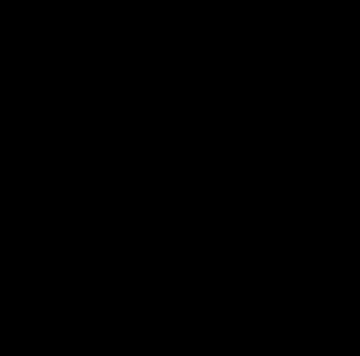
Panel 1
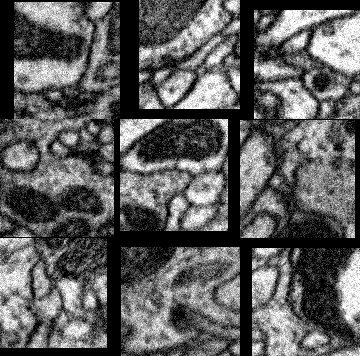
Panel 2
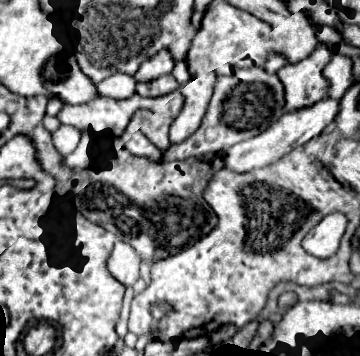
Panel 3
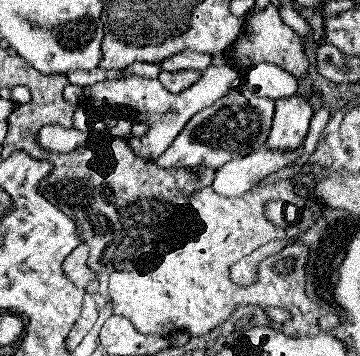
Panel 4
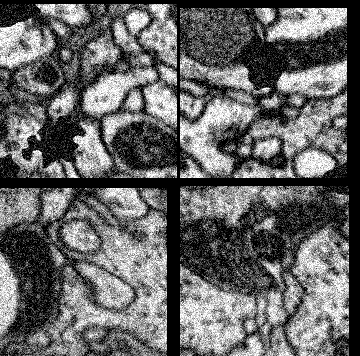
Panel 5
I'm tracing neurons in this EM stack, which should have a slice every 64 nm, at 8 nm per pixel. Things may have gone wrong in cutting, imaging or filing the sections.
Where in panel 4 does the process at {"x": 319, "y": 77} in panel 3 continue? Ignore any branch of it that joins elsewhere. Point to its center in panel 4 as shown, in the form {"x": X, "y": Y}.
{"x": 294, "y": 116}

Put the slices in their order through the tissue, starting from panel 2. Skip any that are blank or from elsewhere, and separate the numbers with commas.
2, 5, 4, 3

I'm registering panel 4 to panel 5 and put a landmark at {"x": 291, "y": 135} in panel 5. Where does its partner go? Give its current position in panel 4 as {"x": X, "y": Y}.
{"x": 72, "y": 110}

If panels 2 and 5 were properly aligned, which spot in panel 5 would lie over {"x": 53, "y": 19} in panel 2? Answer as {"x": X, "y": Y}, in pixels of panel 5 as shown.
{"x": 306, "y": 25}

